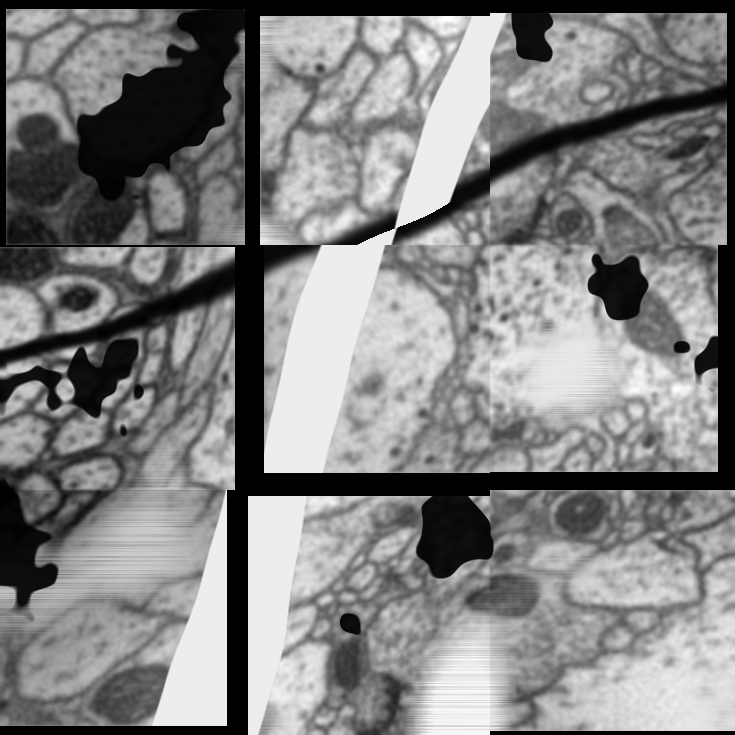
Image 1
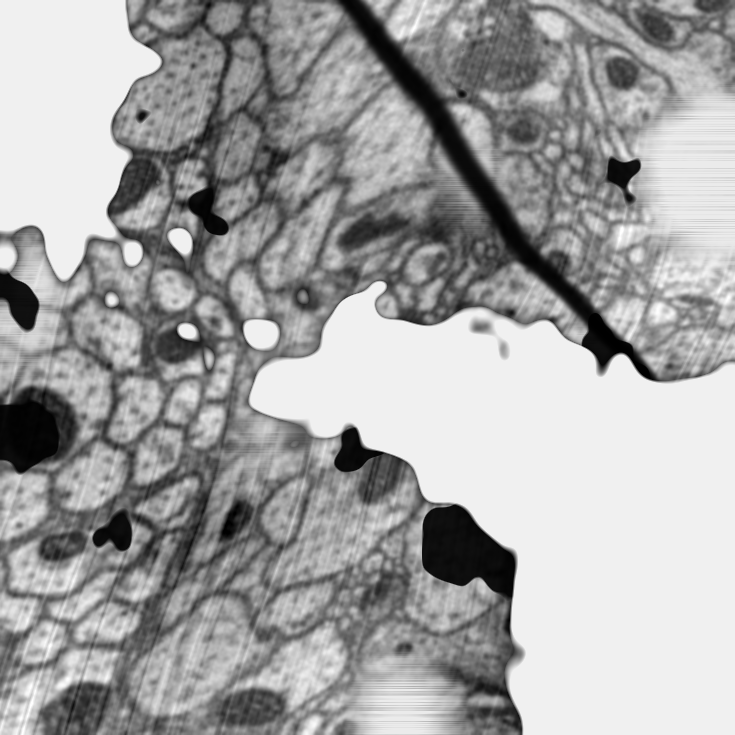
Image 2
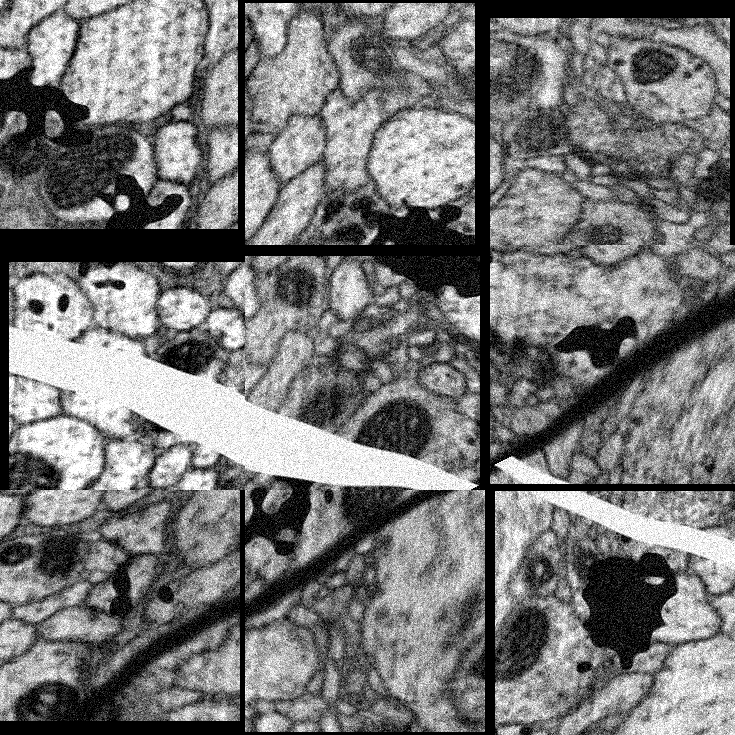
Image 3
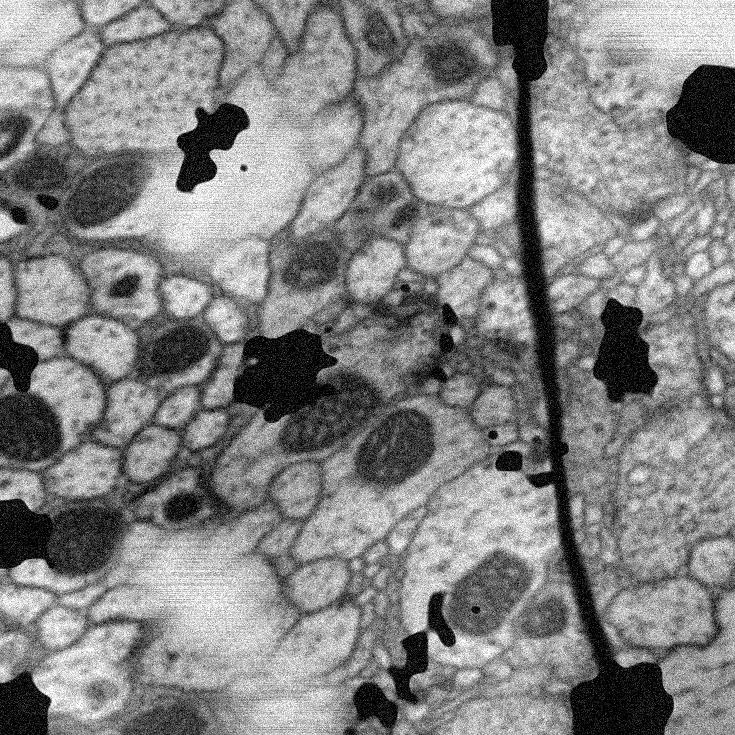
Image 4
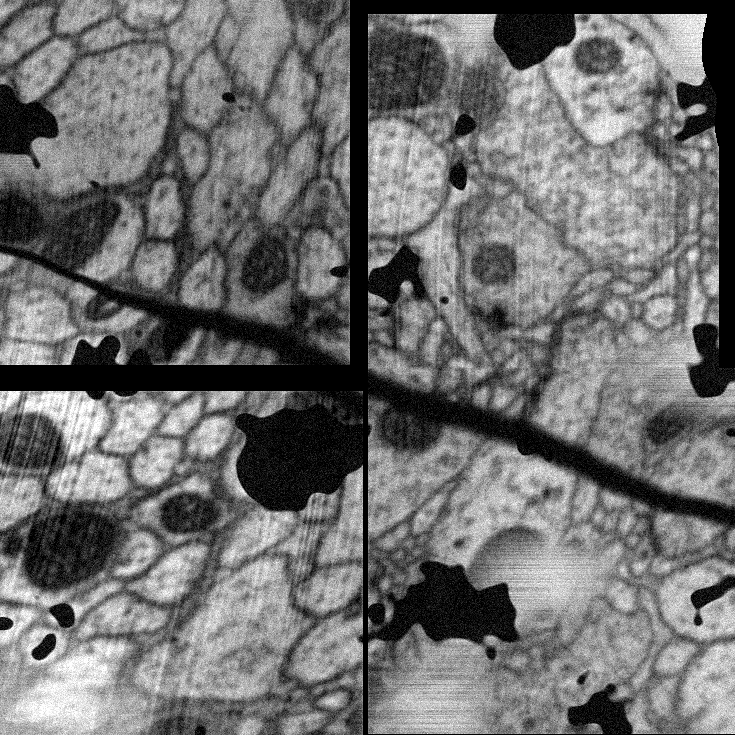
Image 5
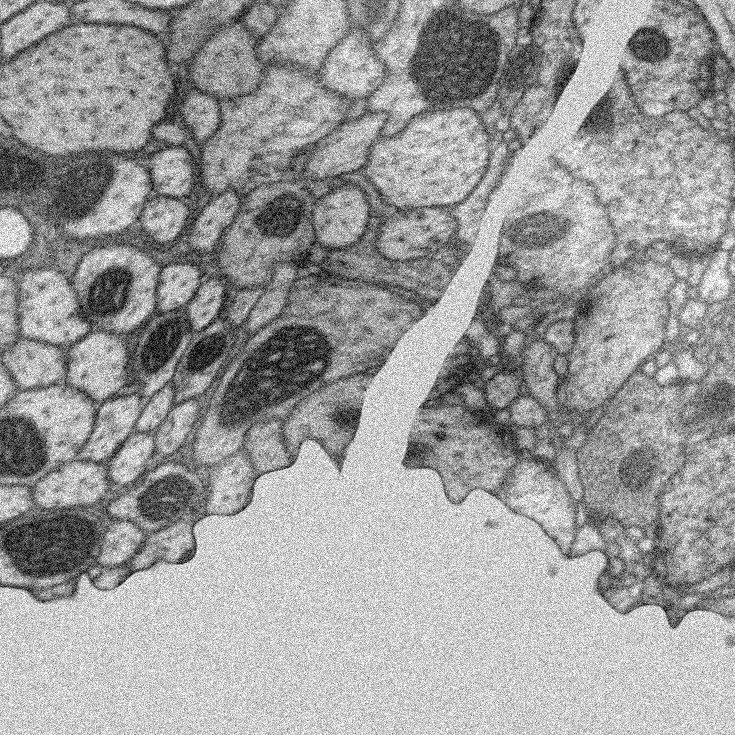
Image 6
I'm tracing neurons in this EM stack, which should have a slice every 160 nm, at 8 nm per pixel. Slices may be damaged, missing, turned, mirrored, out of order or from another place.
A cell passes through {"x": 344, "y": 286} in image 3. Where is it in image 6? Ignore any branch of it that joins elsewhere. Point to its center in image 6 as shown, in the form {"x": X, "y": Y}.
{"x": 343, "y": 216}

